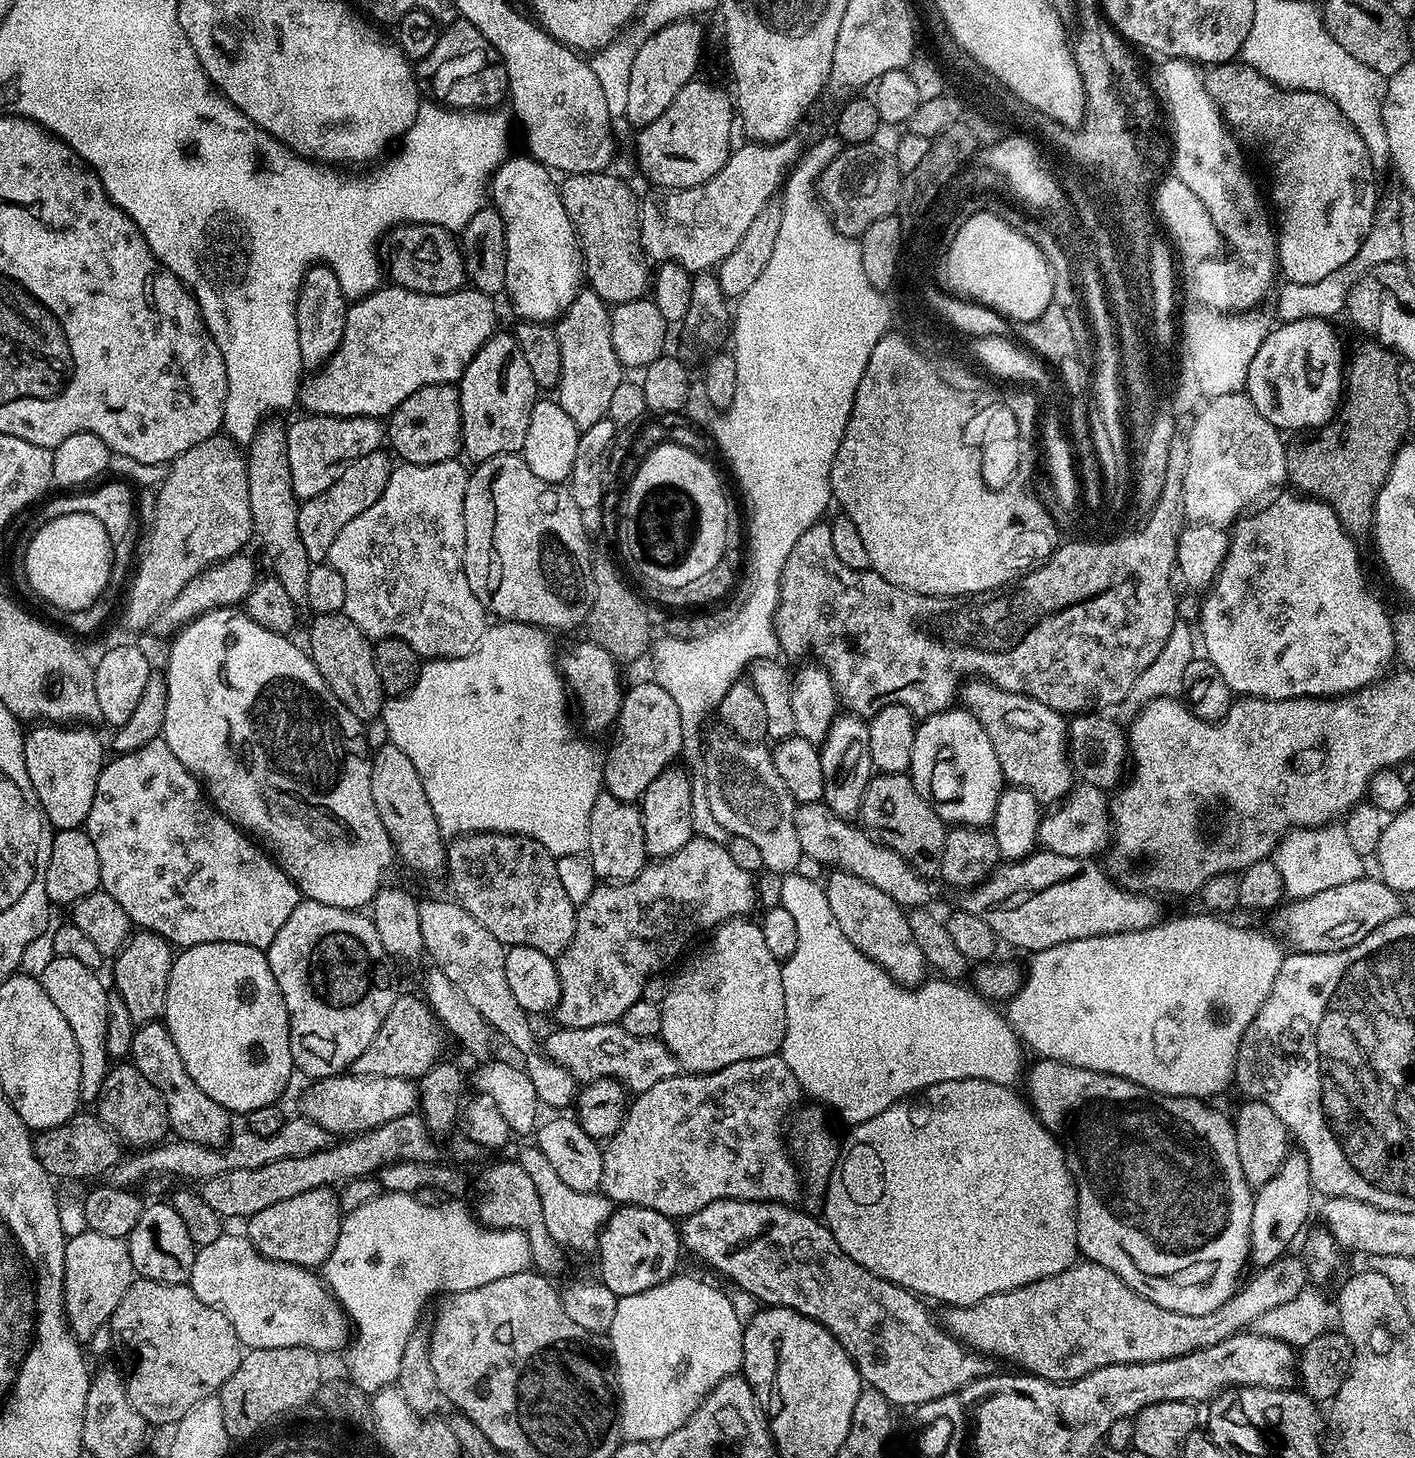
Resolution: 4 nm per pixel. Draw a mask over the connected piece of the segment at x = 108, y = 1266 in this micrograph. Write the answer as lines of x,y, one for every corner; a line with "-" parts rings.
83,1231
64,1245
64,1314
71,1335
88,1342
98,1326
111,1321
118,1302
132,1285
134,1271
127,1239

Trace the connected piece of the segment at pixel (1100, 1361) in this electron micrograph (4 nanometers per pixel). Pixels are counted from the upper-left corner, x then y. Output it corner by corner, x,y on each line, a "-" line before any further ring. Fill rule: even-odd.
1077,1262
1058,1274
1018,1286
1014,1290
996,1292
977,1304
965,1308
948,1306
945,1309
943,1327
949,1336
959,1338
965,1349
1009,1360
1020,1367
1017,1369
1053,1382
1080,1380
1094,1370
1111,1364
1149,1364
1155,1360
1185,1356
1188,1352
1209,1348
1211,1344
1217,1344
1241,1331
1239,1322
1229,1318
1226,1312
1187,1316
1166,1310
1134,1291
1121,1276
1095,1262

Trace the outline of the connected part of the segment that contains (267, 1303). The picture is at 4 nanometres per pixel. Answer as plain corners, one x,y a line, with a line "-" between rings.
222,1234
214,1242
203,1245
196,1253
190,1286
202,1303
217,1308
234,1326
241,1345
250,1348
311,1348
317,1354
343,1349
350,1340
350,1321
339,1307
323,1279
315,1271
271,1260
252,1245
247,1235

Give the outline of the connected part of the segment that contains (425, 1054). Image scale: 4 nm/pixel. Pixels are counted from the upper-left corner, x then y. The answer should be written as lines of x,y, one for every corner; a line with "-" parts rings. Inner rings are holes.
397,995
390,1014
382,1022
374,1042
352,1064
355,1074
374,1074
375,1076
407,1076
421,1078
436,1067
444,1048
445,1029
437,1020
435,1013
419,996

